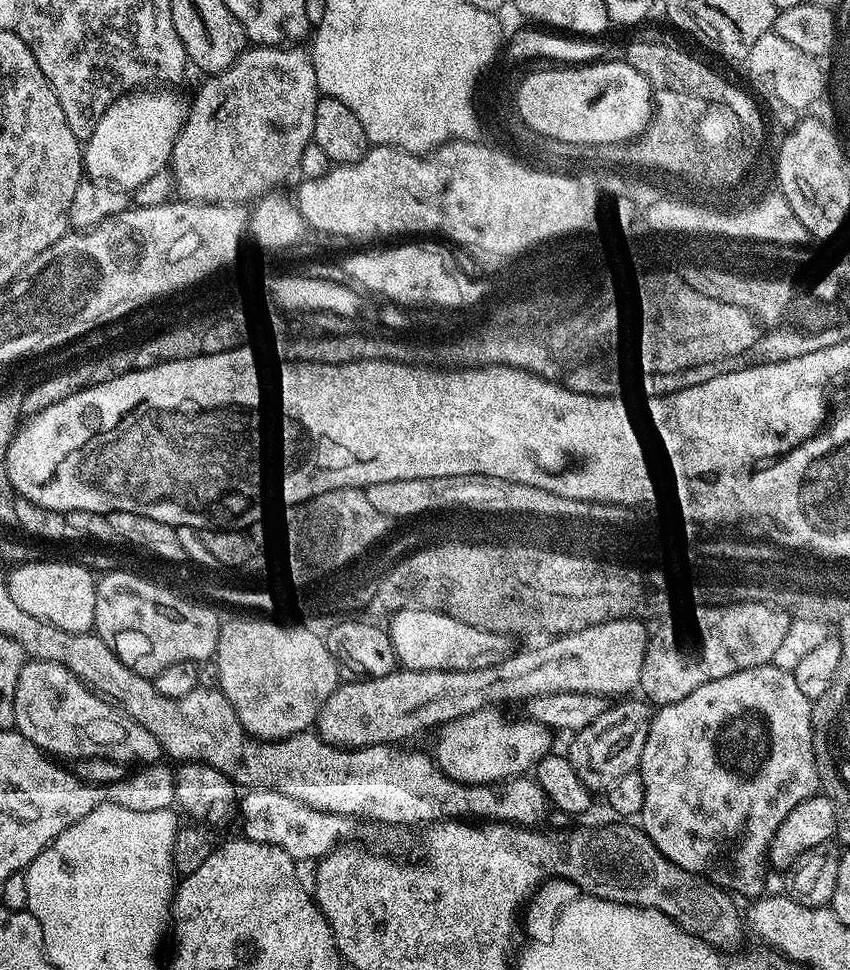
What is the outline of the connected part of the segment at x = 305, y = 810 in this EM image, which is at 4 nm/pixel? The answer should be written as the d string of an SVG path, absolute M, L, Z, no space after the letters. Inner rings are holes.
M261 788L245 791L238 804L239 810L244 815L243 839L278 846L297 862L319 862L334 849L351 841L348 840L352 836L349 817L314 810L302 802L294 802L294 798L286 798L286 794Z

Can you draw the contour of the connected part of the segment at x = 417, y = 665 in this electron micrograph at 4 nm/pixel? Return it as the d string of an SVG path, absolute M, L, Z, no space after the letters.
M414 607L412 609L404 609L400 608L396 610L396 613L392 616L392 621L389 624L386 624L386 631L388 637L390 638L390 642L394 646L394 654L396 655L397 661L405 669L411 670L413 672L417 672L418 670L450 670L451 672L457 672L458 670L474 670L475 668L490 668L494 664L501 663L502 655L500 656L500 651L503 650L504 644L506 644L505 637L498 636L494 633L488 633L484 629L475 628L472 625L468 625L466 622L462 620L455 620L454 618L446 615L442 612L435 612L430 609L422 609L418 607Z

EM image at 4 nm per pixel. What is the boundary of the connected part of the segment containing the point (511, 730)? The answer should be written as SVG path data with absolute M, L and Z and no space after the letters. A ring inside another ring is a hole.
M489 706L440 725L435 733L434 763L450 779L463 784L498 784L523 777L527 768L535 769L536 763L553 751L551 728L527 718L508 721L496 708Z

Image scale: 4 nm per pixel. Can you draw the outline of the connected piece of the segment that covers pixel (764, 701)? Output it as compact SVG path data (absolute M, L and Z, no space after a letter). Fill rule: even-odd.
M772 663L706 682L706 686L698 686L694 694L686 694L686 698L678 702L659 705L646 734L646 746L642 746L638 769L646 785L646 802L642 802L639 827L666 859L673 860L687 872L713 880L718 887L737 897L759 897L765 891L768 847L778 834L778 828L786 822L786 814L790 814L794 806L818 792L812 749L813 723L812 701L802 694L795 675L775 668ZM762 724L770 728L772 746L770 756L758 762L758 730L762 730ZM752 764L760 766L758 774L748 774Z

